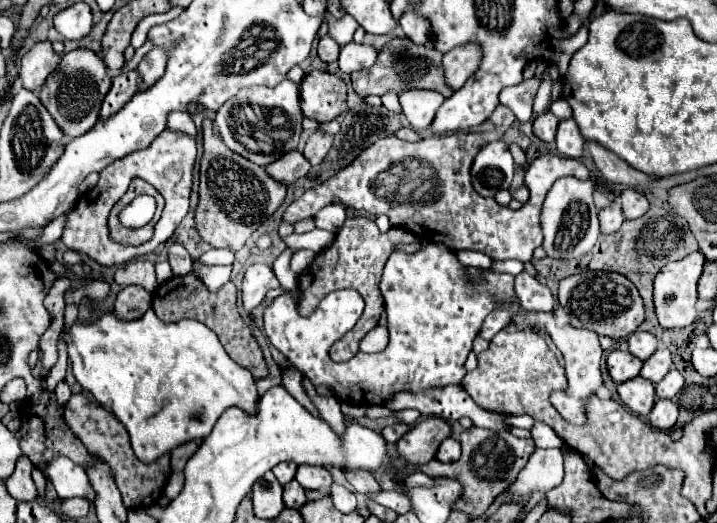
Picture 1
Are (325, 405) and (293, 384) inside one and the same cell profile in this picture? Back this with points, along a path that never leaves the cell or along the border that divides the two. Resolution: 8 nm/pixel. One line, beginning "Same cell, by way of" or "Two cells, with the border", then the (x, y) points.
Two cells, with the border (303, 379), (304, 390), (314, 403), (314, 406), (320, 411), (321, 418)

